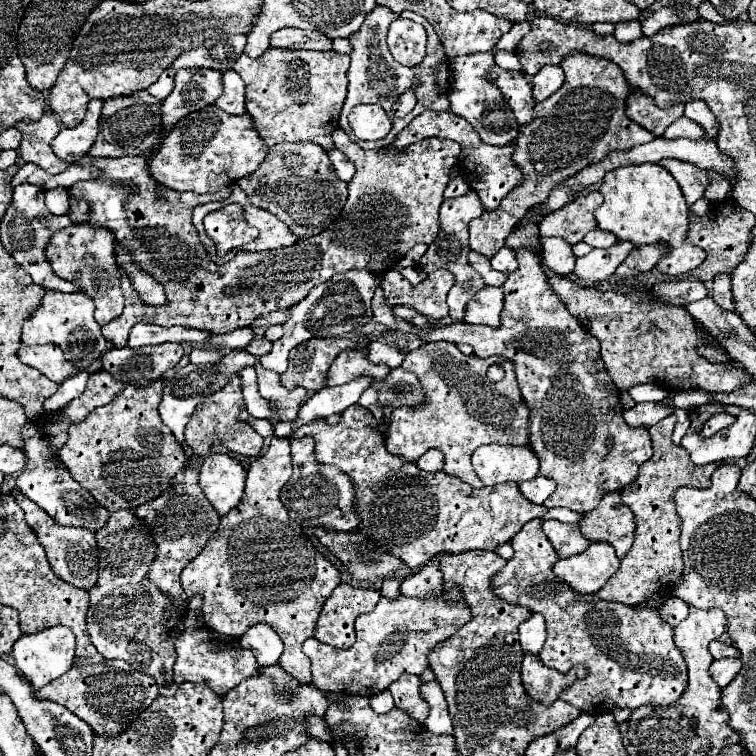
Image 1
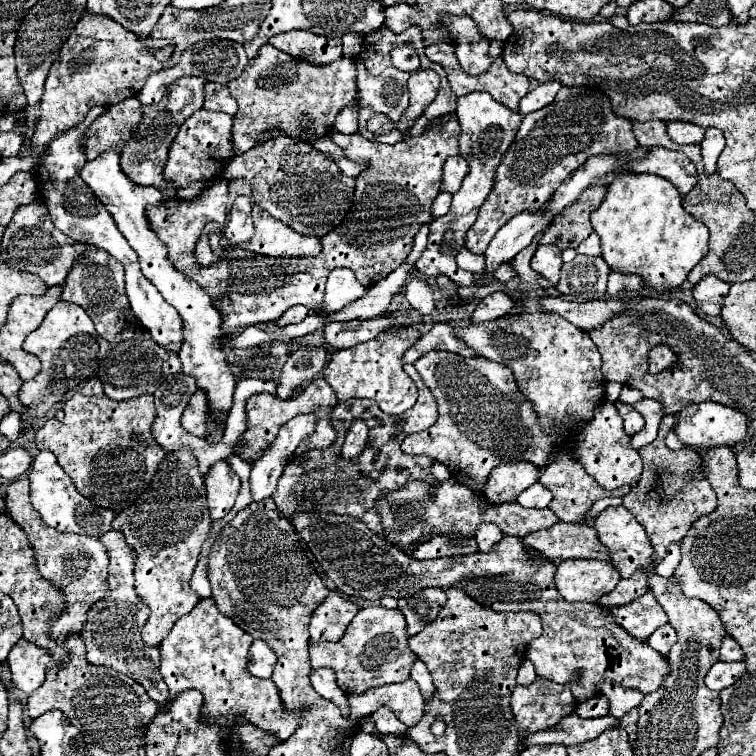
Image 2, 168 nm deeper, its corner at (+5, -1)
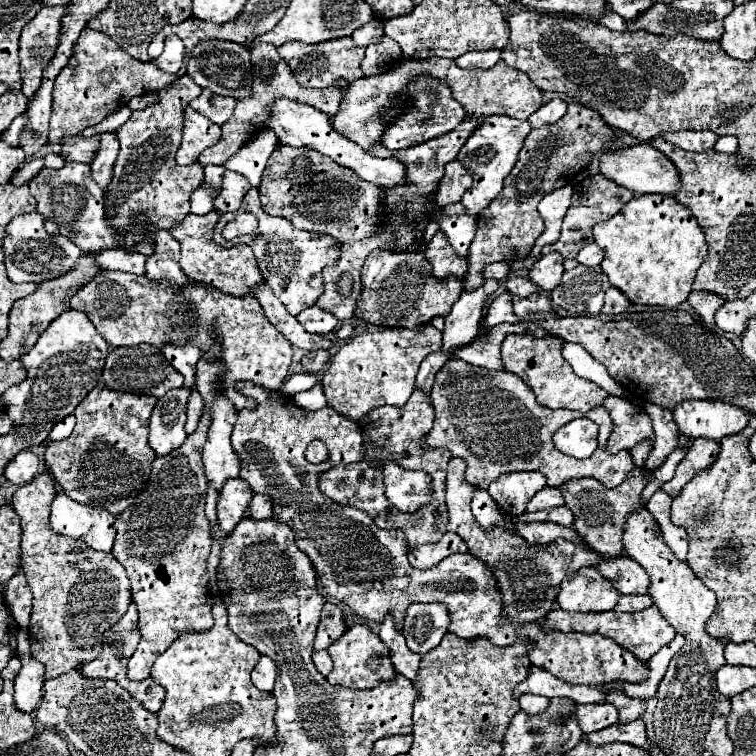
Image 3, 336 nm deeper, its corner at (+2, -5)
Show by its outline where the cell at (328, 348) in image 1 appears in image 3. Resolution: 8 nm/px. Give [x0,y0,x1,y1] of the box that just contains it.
[301,351,329,373]

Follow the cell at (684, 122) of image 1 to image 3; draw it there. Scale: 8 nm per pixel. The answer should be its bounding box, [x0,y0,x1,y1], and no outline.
[663,131,719,151]

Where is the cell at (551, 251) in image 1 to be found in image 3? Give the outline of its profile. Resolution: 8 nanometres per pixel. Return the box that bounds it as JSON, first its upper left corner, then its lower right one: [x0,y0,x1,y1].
[529,253,563,291]

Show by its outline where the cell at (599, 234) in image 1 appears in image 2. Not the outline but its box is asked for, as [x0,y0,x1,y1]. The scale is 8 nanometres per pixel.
[576,233,600,257]

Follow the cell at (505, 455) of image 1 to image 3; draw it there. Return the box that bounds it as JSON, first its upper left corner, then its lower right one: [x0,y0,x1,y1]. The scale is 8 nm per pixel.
[489,473,545,517]

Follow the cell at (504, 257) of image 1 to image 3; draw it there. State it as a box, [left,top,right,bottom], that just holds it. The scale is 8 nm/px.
[505,277,537,297]

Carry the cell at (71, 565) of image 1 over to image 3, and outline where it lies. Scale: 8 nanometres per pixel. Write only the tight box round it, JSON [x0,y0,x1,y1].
[11,471,131,677]

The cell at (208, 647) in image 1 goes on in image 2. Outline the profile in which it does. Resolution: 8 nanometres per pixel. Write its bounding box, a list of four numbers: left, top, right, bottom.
[160,599,302,741]

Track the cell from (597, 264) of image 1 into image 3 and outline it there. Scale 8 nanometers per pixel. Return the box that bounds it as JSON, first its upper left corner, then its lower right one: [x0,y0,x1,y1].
[551,265,611,315]

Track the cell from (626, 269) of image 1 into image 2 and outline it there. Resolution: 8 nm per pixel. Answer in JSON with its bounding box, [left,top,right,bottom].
[606,271,644,297]

